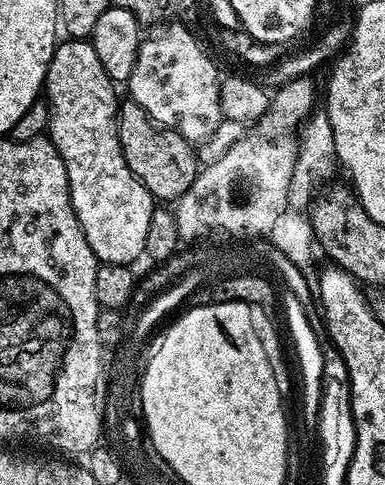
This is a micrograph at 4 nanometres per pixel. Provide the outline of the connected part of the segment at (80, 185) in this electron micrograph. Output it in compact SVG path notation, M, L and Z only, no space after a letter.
M90 39L64 41L64 44L56 43L47 71L46 131L65 162L71 205L95 259L105 264L131 266L139 255L144 255L149 218L153 218L157 204L133 170L129 170L125 154L121 154L121 142L117 138L121 100L115 97L116 85L105 74L97 50L93 50Z

